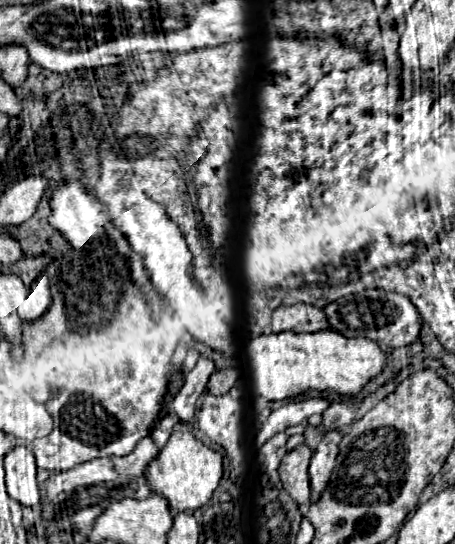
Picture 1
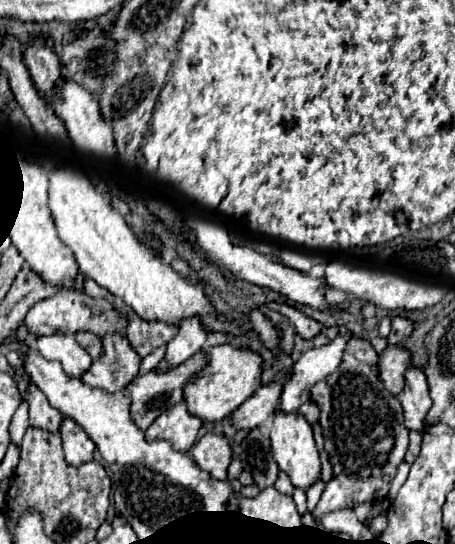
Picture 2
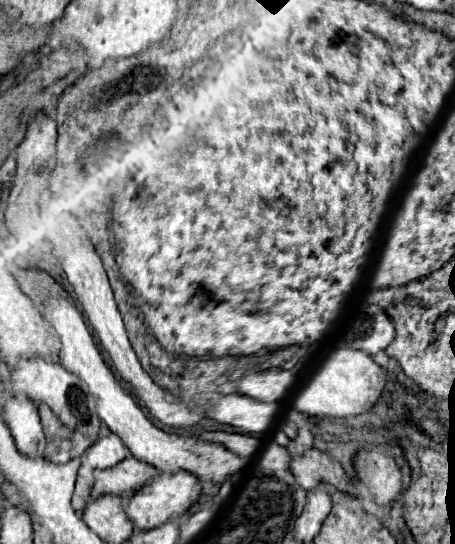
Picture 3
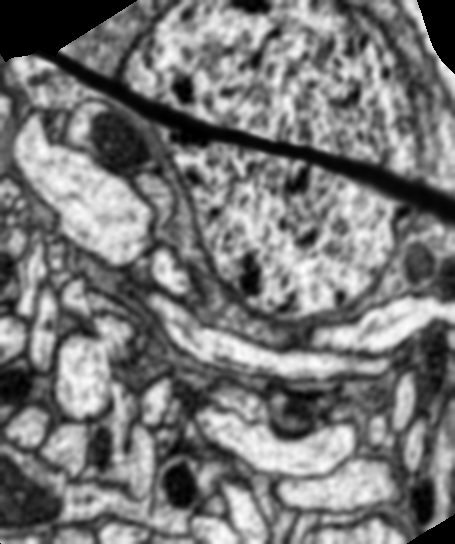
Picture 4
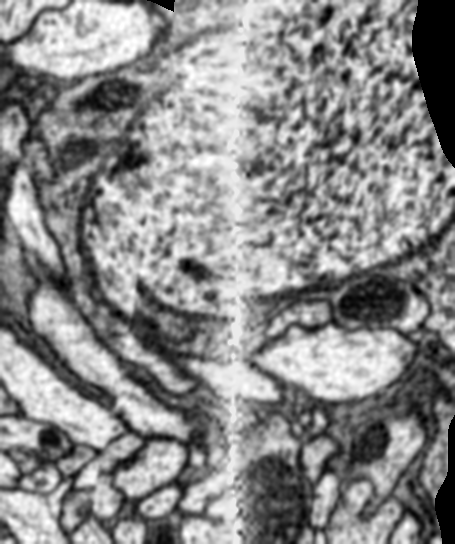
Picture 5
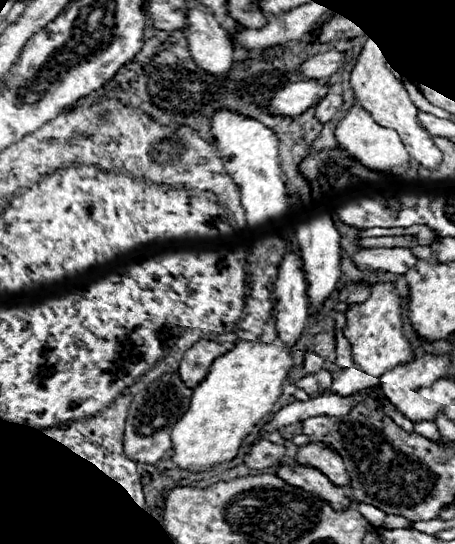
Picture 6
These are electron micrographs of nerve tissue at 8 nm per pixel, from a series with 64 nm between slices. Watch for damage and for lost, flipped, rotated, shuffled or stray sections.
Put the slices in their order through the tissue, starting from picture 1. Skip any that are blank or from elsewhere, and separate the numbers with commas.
1, 6, 4, 2, 5, 3

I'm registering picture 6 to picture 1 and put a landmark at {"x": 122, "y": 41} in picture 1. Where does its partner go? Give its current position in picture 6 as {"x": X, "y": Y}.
{"x": 71, "y": 78}

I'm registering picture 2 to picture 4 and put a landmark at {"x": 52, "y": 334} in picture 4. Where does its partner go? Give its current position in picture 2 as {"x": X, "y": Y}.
{"x": 266, "y": 388}

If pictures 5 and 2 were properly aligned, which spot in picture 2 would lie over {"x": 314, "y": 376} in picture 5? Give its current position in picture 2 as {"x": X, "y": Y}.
{"x": 391, "y": 285}

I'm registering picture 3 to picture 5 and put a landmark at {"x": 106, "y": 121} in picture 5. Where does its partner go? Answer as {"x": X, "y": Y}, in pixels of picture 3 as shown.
{"x": 139, "y": 108}

